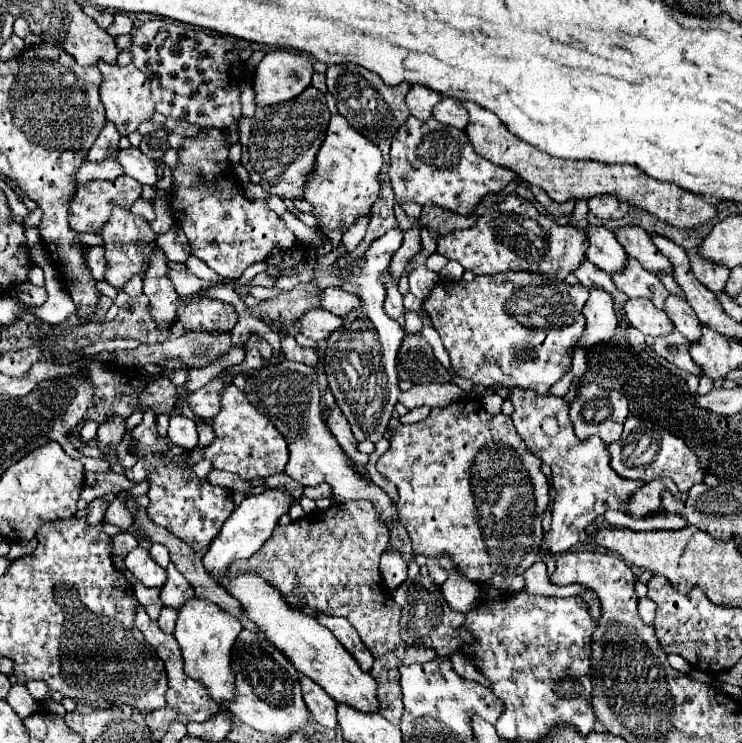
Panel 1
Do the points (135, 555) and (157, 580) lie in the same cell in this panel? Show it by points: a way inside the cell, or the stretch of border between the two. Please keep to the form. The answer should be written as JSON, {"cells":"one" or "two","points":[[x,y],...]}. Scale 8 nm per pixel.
{"cells":"one","points":[[151,578]]}

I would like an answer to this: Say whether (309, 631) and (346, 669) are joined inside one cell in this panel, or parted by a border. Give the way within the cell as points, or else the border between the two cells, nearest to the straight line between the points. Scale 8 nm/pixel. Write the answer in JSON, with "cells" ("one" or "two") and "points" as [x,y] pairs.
{"cells":"one","points":[[329,649]]}

